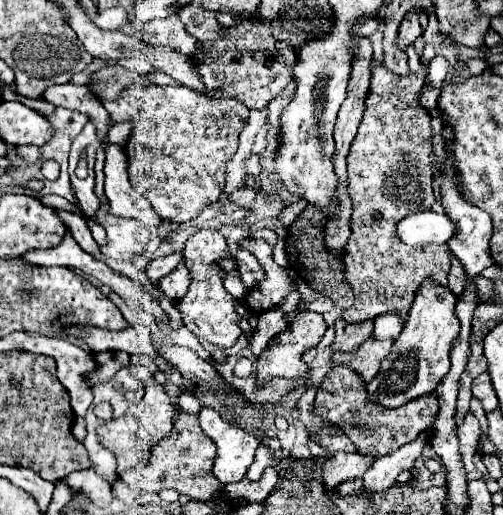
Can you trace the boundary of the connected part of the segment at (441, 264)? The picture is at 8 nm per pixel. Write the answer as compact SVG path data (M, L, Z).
M425 46L417 76L409 74L407 78L397 78L383 66L375 68L371 76L363 122L359 124L359 132L347 156L347 190L353 202L353 214L345 256L345 278L355 292L353 308L343 312L343 320L349 324L375 320L387 312L397 312L405 322L421 282L433 280L439 286L447 286L448 244L413 248L395 236L399 220L415 212L431 210L435 202L431 186L431 118L419 104L419 92L427 74L425 68L433 56L435 48Z

